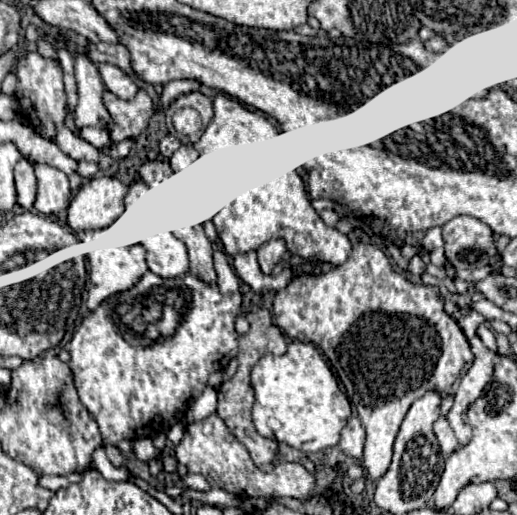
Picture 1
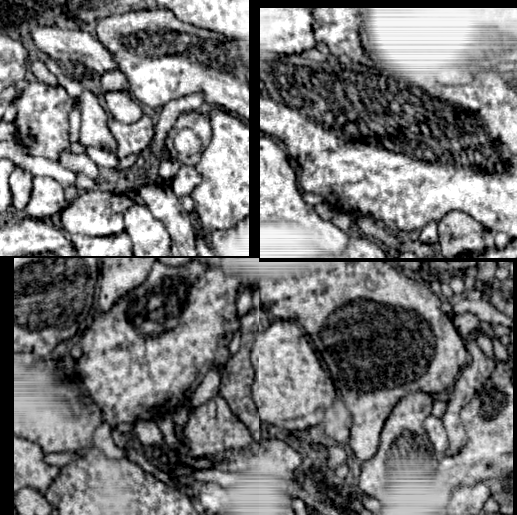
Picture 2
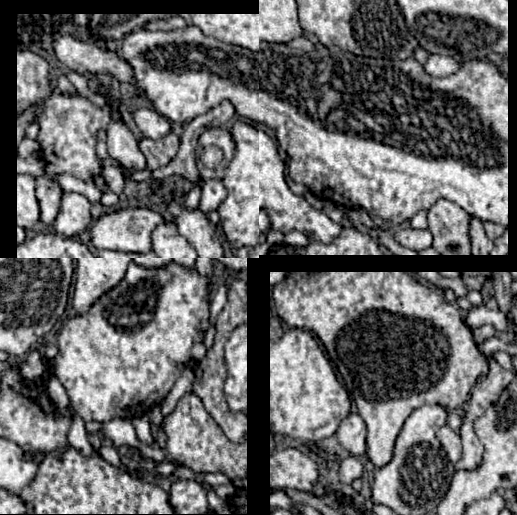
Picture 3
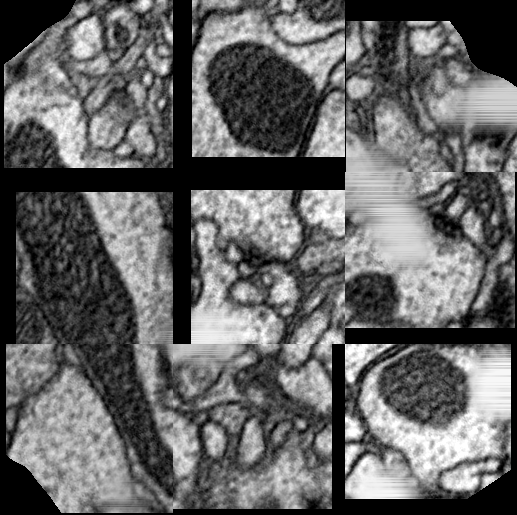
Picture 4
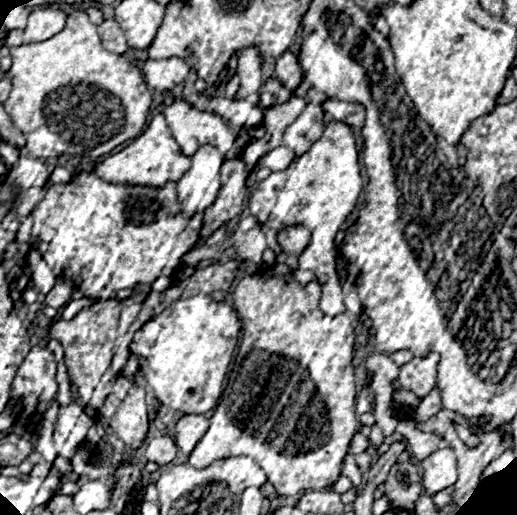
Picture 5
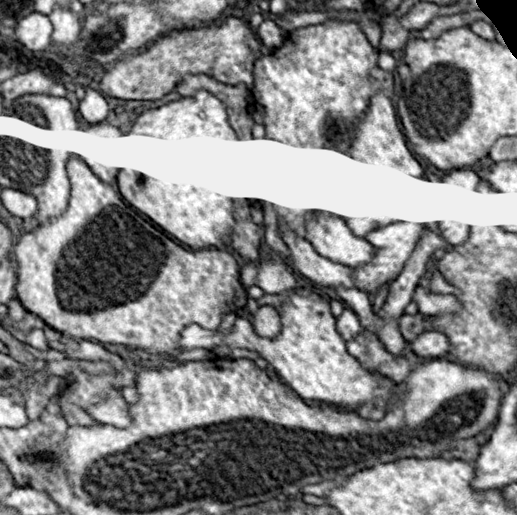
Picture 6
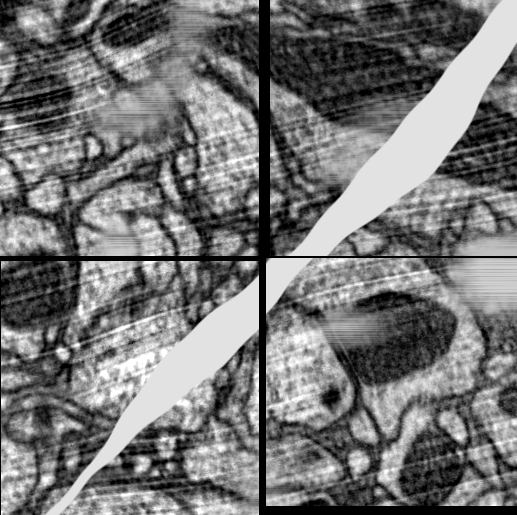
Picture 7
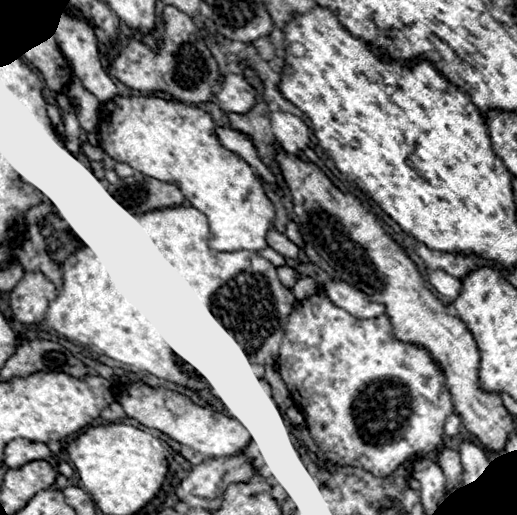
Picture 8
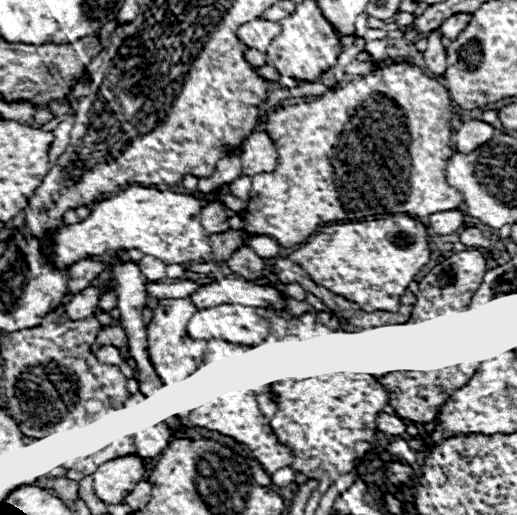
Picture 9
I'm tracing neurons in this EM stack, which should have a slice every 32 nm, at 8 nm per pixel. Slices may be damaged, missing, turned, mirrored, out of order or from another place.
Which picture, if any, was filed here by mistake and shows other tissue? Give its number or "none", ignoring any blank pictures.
8

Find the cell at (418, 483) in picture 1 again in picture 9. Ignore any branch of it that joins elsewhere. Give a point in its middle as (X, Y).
(501, 185)

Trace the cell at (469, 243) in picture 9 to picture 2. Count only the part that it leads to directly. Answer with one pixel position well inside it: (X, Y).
(338, 455)

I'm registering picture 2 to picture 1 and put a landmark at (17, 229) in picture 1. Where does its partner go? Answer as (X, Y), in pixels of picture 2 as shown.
(9, 231)

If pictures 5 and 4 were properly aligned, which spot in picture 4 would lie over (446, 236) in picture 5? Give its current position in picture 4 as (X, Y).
(86, 296)

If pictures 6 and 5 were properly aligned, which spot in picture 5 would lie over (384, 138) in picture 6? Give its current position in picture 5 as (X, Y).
(137, 160)

